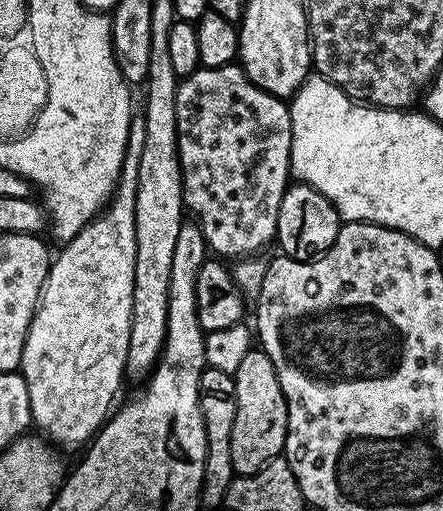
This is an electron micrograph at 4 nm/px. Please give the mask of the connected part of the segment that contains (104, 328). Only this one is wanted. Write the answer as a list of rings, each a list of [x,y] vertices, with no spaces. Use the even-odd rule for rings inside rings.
[[[142,110],[133,111],[130,132],[127,134],[126,152],[123,154],[123,164],[120,169],[120,180],[116,184],[115,191],[108,200],[108,205],[100,211],[99,215],[87,222],[75,231],[76,234],[60,250],[60,255],[51,259],[48,275],[44,281],[44,287],[40,293],[40,299],[36,305],[36,311],[30,324],[30,332],[26,336],[26,344],[22,348],[22,360],[19,373],[23,374],[28,391],[30,392],[30,408],[32,421],[37,430],[49,443],[57,447],[80,446],[83,447],[99,431],[109,417],[113,409],[112,401],[120,390],[120,381],[125,381],[124,365],[126,364],[126,348],[130,348],[130,316],[134,304],[134,252],[136,251],[136,237],[134,236],[134,212],[136,211],[136,189],[138,188],[138,164],[142,161],[142,151],[146,142],[145,114]]]

